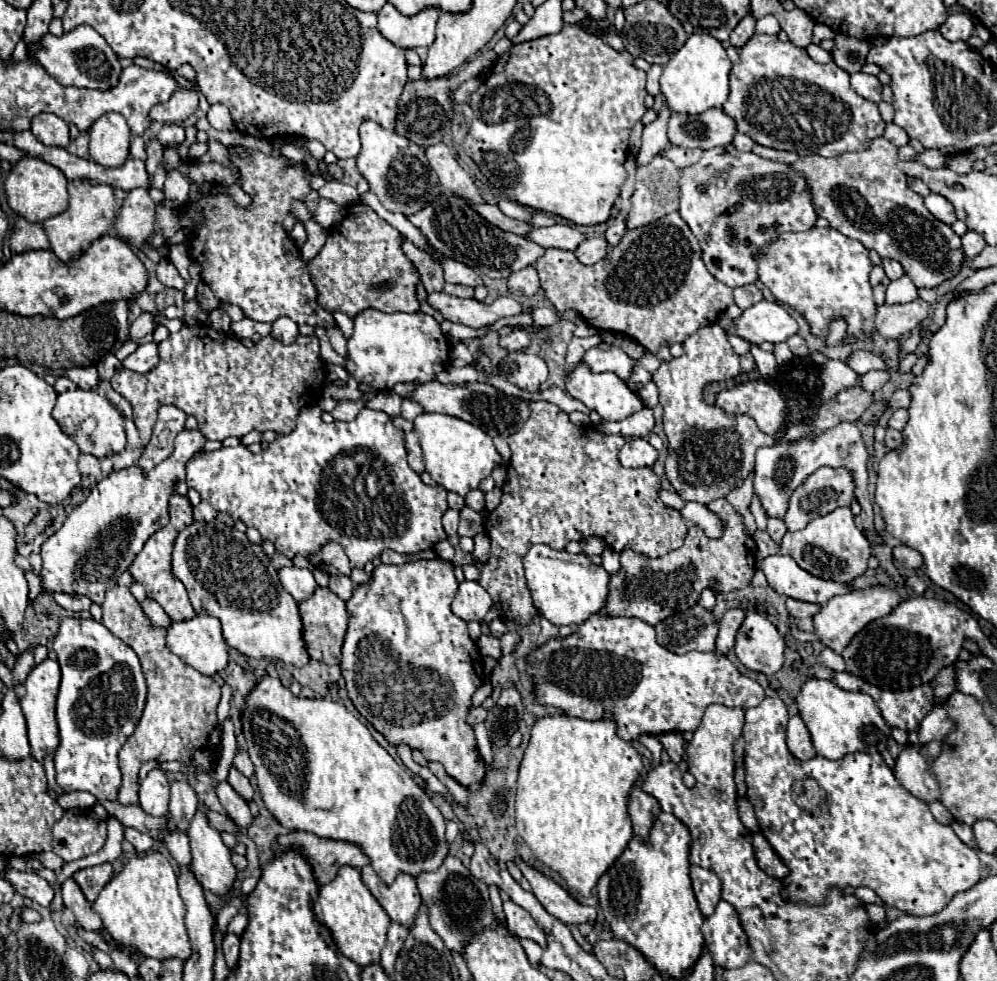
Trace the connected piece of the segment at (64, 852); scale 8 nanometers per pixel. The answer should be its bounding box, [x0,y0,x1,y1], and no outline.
[53,809,107,861]

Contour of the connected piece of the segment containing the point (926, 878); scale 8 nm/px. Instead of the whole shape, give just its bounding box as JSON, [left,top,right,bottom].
[745,697,981,917]

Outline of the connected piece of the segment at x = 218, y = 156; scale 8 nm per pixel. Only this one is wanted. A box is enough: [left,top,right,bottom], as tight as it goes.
[199,141,227,165]

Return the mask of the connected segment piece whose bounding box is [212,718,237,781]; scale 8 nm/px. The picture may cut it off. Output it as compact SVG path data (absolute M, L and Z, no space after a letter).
M227 718L222 724L223 732L221 735L220 751L217 757L216 774L212 777L216 781L225 781L228 778L229 767L231 767L233 758L237 752L237 742L234 732L234 726Z

